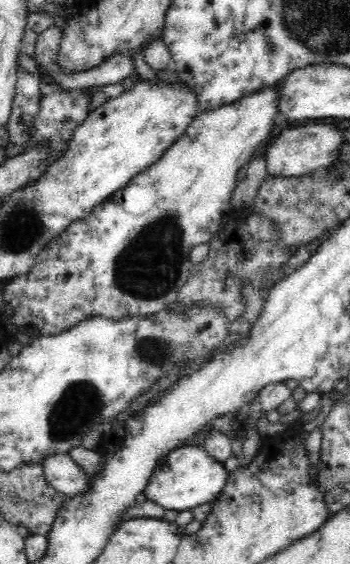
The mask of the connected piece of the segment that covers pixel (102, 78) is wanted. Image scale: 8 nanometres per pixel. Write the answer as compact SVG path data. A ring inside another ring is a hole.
M113 54L97 66L77 74L57 72L57 64L51 66L52 79L63 88L87 88L87 86L105 86L105 84L122 84L125 78L135 74L130 55Z

